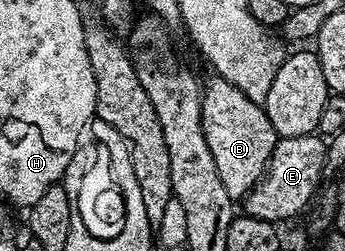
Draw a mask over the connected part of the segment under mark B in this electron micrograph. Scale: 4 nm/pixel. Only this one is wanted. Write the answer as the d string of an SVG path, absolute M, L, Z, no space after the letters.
M214 79L211 85L205 86L202 94L202 126L204 137L208 139L208 151L212 151L212 159L216 159L216 171L220 171L224 191L228 191L232 198L245 198L266 172L266 165L279 138L265 108L259 102L248 99L248 95L232 83Z

